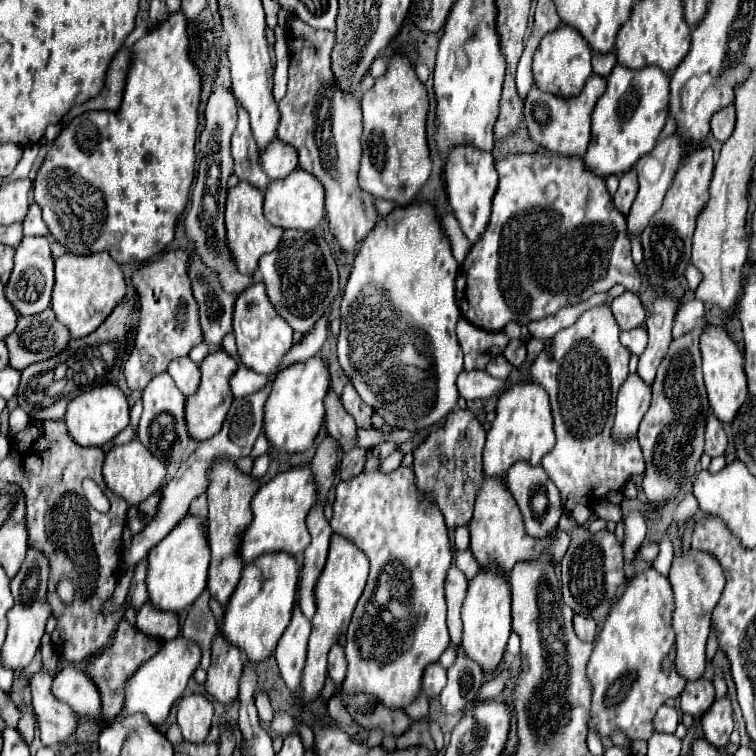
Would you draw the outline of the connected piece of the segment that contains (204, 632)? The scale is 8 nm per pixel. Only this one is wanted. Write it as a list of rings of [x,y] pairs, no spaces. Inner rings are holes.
[[[203,592],[199,602],[195,602],[187,614],[187,620],[183,624],[183,636],[189,640],[195,640],[201,648],[203,648],[203,658],[201,658],[201,668],[207,670],[209,668],[209,648],[211,648],[211,640],[217,632],[215,620],[211,616],[209,610],[209,594]]]

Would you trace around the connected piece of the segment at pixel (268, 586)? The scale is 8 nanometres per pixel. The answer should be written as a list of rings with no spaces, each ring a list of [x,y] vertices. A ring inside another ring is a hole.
[[[285,552],[263,554],[243,568],[241,580],[225,608],[223,636],[247,654],[251,662],[261,662],[275,652],[279,636],[285,632],[295,606],[299,584],[299,564]]]

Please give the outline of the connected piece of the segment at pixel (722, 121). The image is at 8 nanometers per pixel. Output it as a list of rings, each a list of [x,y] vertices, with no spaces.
[[[729,104],[727,108],[719,110],[713,118],[711,118],[711,134],[717,142],[725,142],[735,126],[735,108],[733,104]]]

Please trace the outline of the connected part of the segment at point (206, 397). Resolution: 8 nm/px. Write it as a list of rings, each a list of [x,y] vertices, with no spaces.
[[[215,350],[199,364],[199,368],[201,368],[201,382],[199,382],[195,396],[191,396],[187,400],[185,418],[187,418],[187,430],[191,432],[191,438],[203,442],[203,440],[209,440],[211,436],[215,436],[219,432],[219,428],[223,426],[223,420],[233,402],[229,380],[237,372],[239,362],[233,356],[229,356],[225,350]]]

